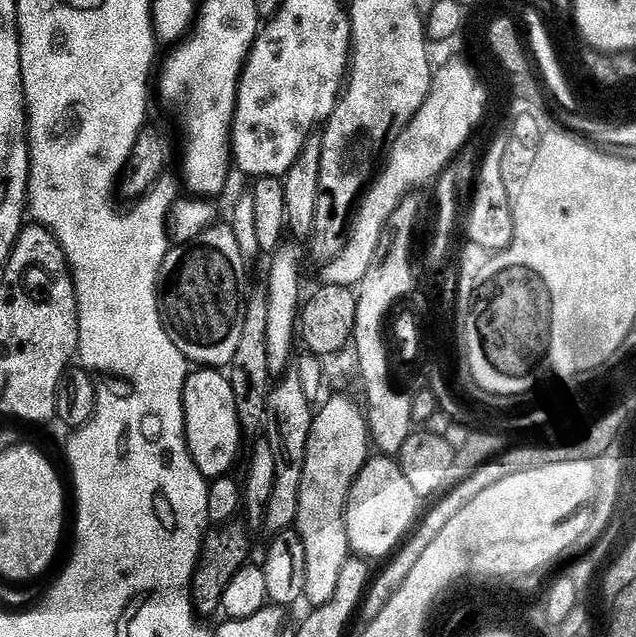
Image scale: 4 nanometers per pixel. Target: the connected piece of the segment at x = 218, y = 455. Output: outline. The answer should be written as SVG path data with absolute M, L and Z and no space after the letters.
M214 368L195 369L187 377L182 393L182 407L186 421L186 446L196 468L207 480L227 477L233 471L230 469L238 462L244 437L229 377Z

